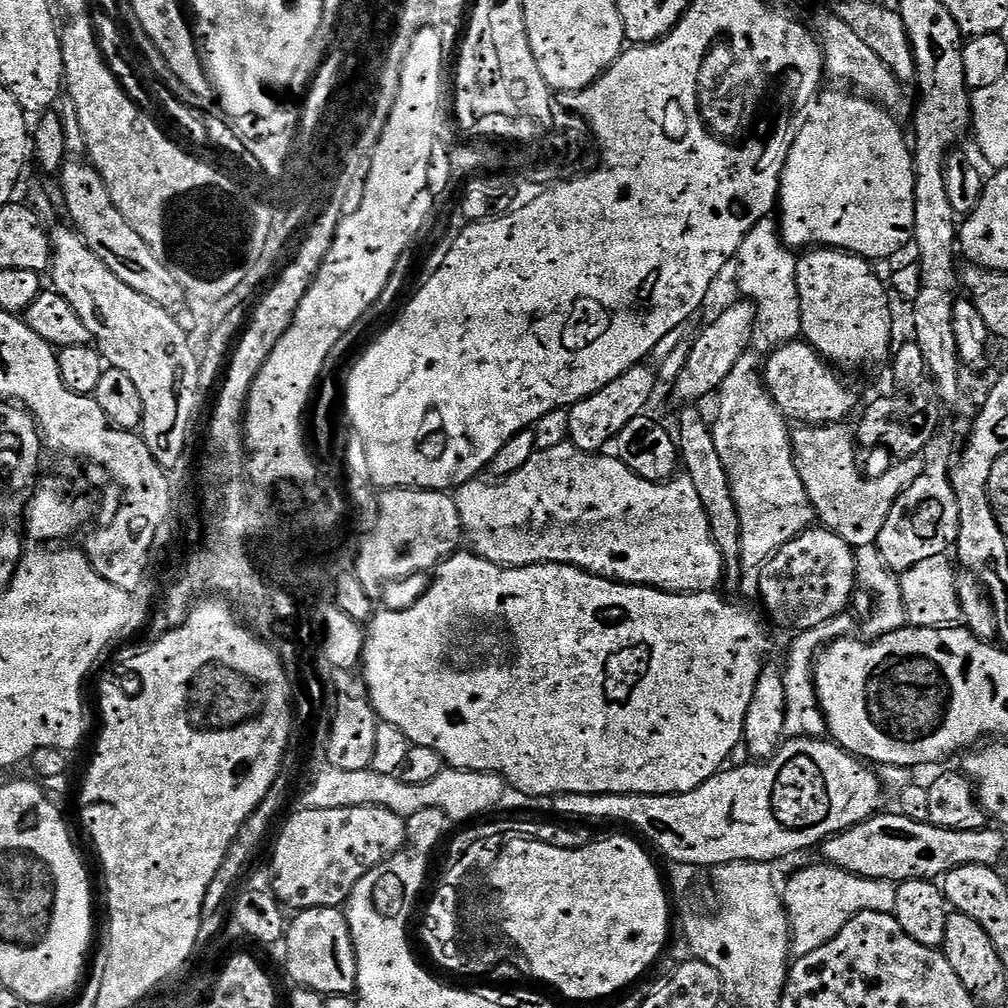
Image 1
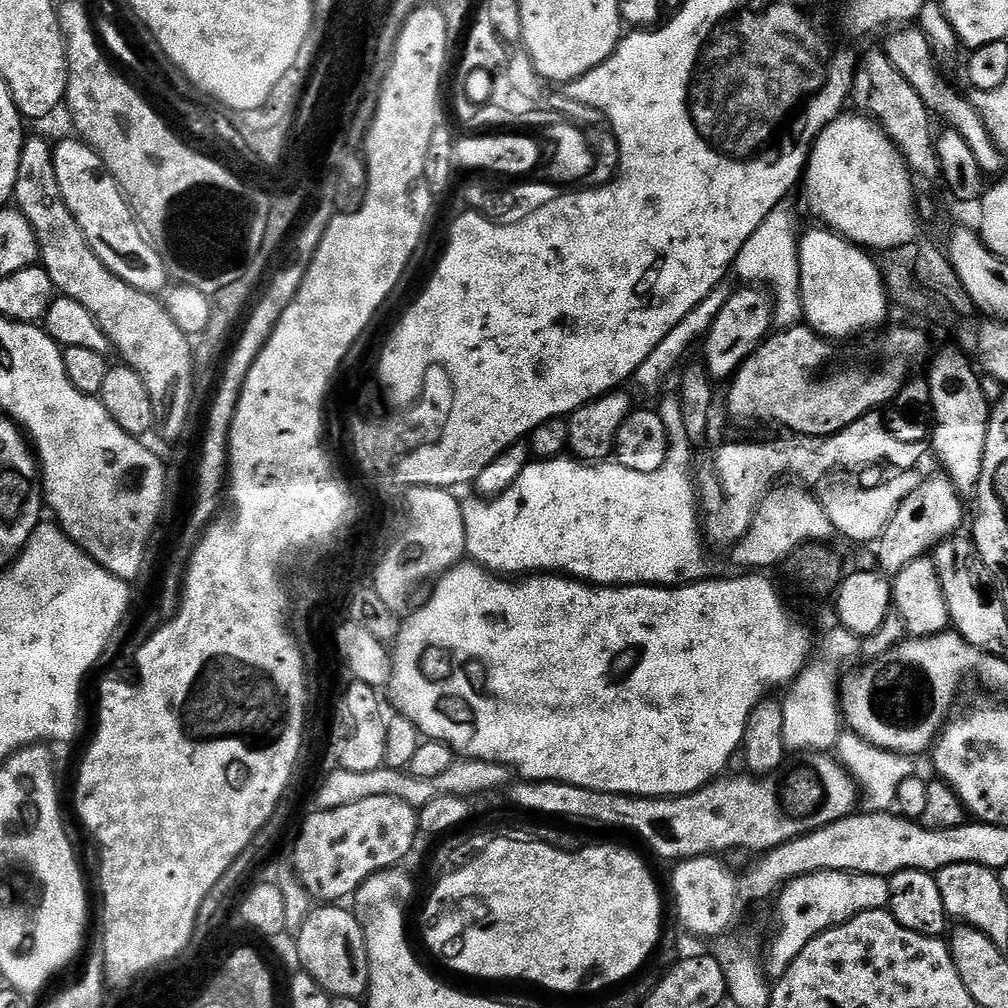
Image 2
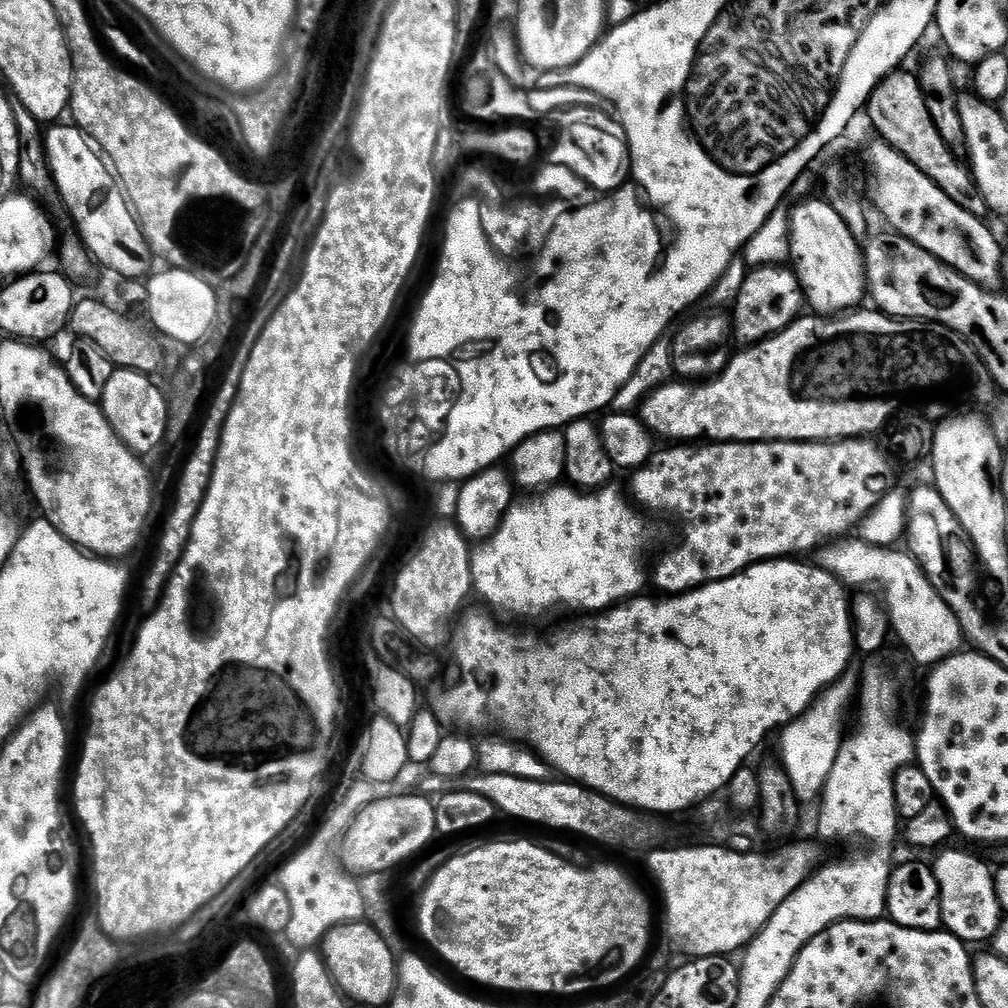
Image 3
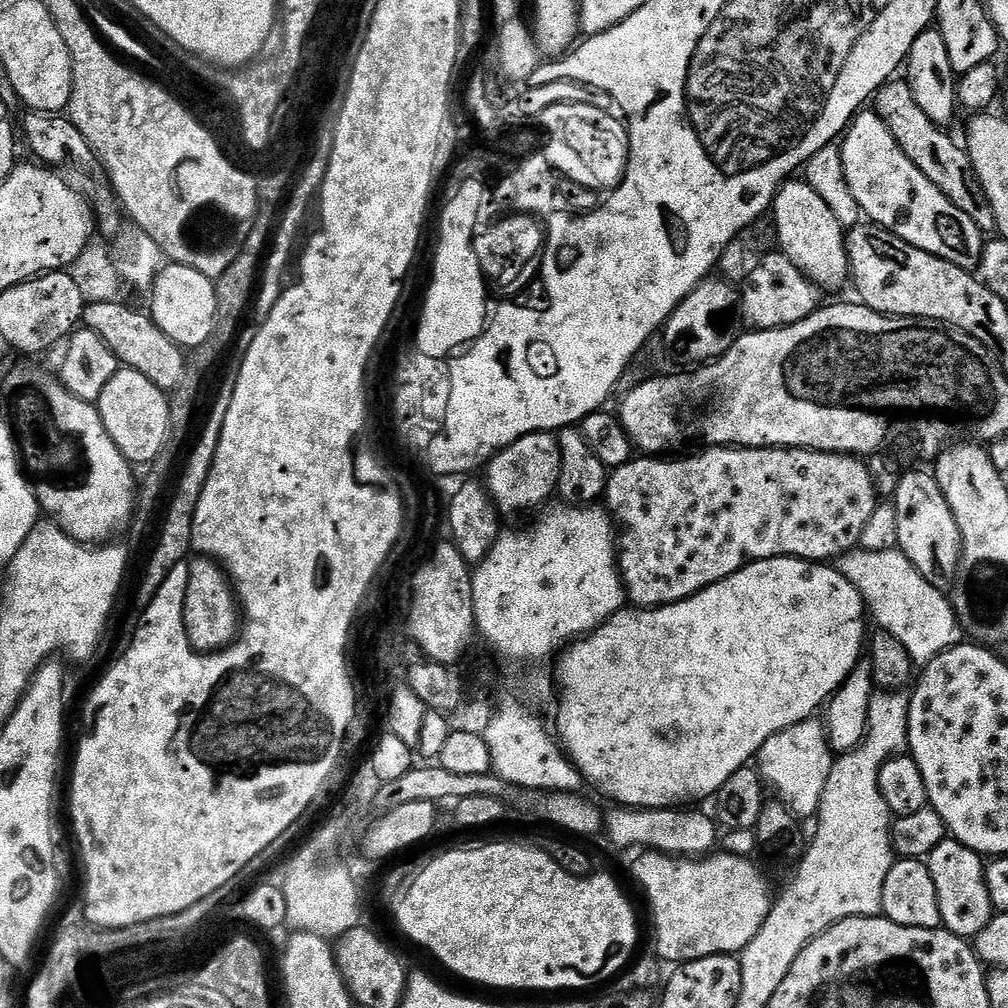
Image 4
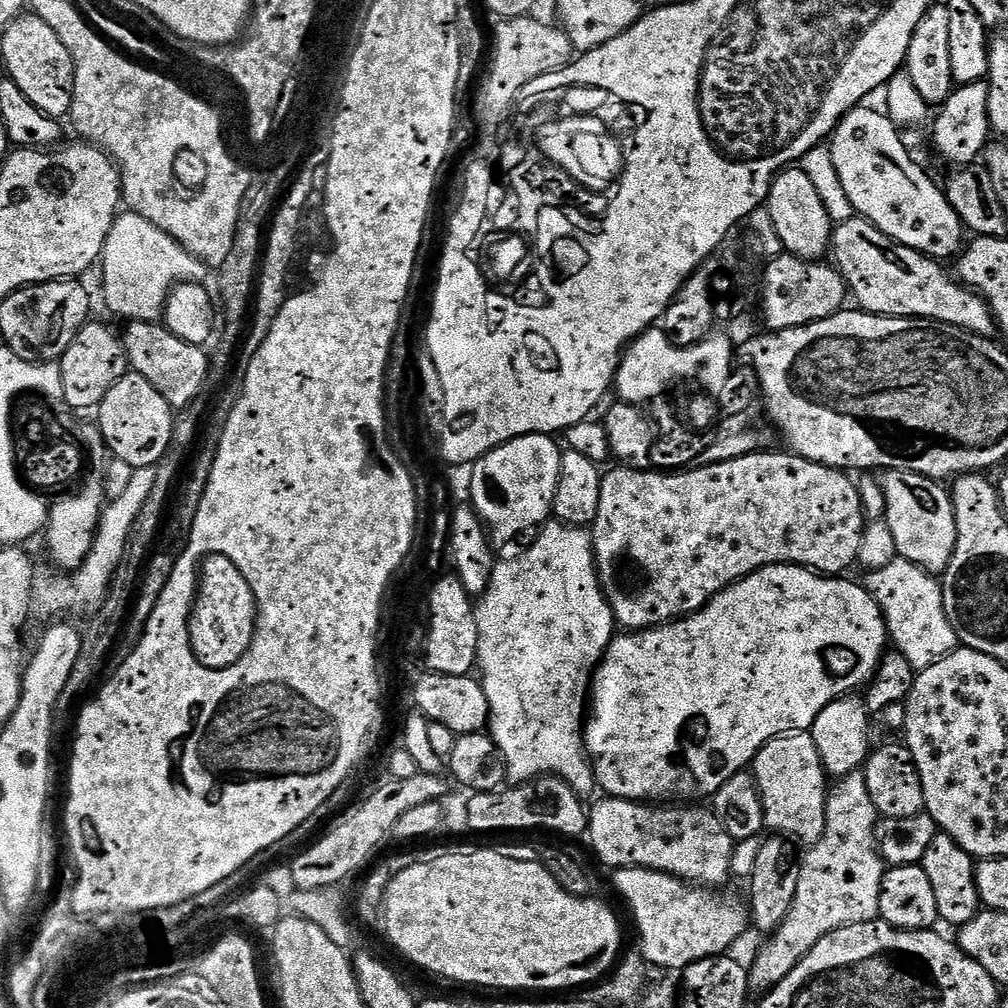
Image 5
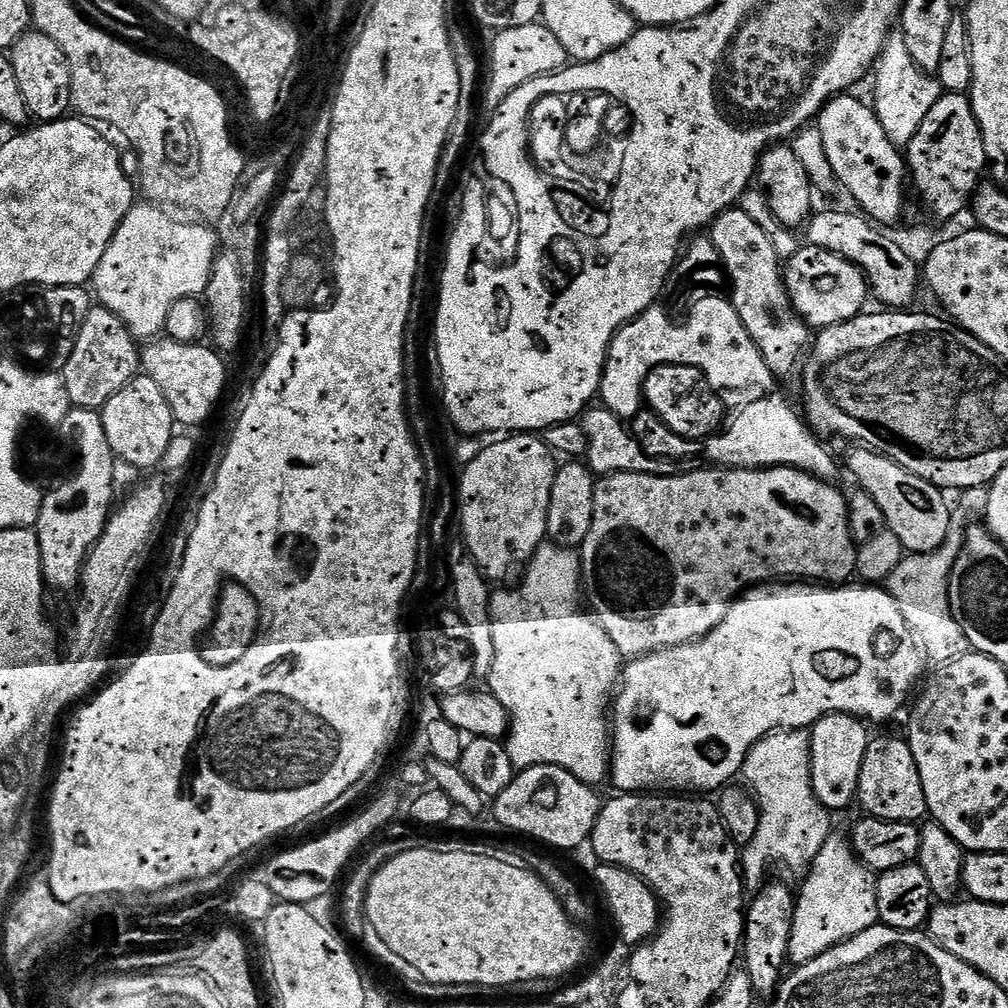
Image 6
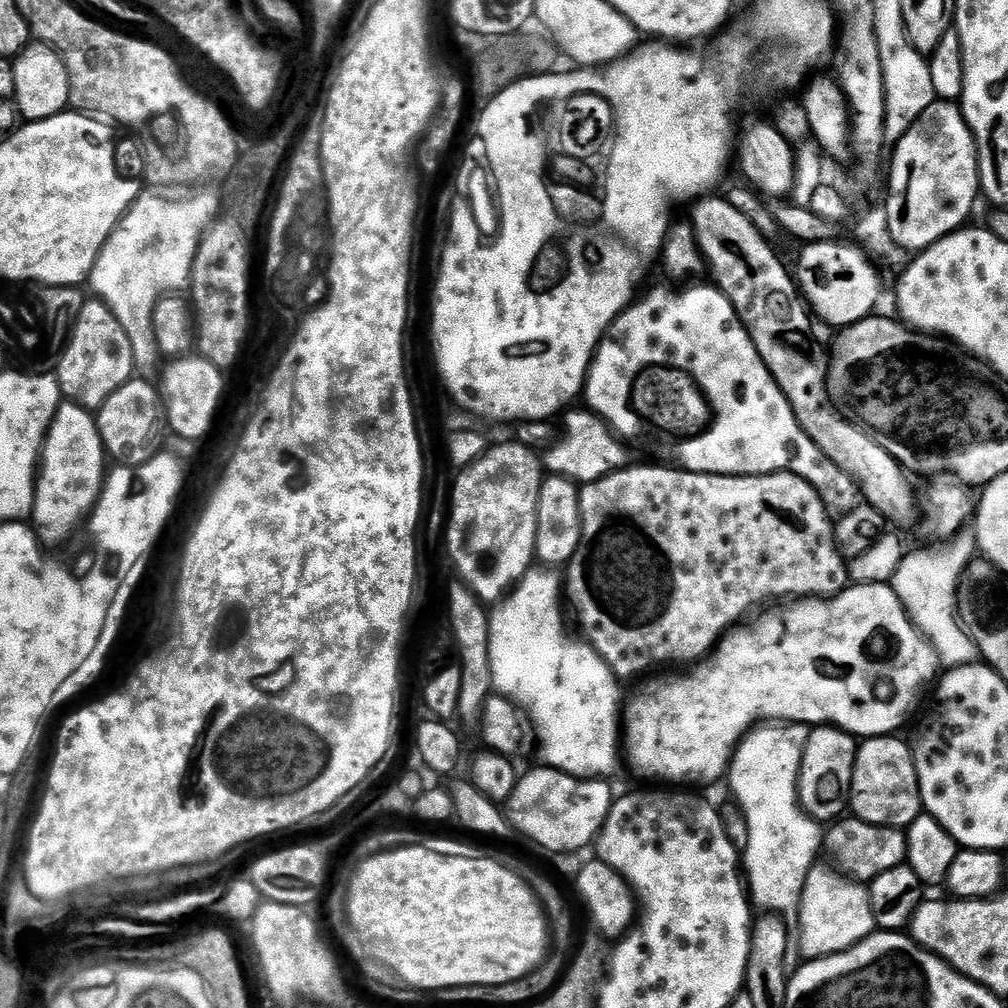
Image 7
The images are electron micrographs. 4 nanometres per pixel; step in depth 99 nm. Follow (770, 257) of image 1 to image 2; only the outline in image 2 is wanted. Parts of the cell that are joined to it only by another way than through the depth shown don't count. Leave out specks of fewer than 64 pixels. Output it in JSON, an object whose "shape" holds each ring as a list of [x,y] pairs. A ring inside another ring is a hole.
{"shape":[[[785,198],[766,214],[766,218],[746,238],[746,246],[738,250],[734,272],[748,286],[763,286],[774,299],[774,324],[777,329],[795,328],[804,320],[804,307],[800,293],[800,238],[796,232],[796,204]]]}

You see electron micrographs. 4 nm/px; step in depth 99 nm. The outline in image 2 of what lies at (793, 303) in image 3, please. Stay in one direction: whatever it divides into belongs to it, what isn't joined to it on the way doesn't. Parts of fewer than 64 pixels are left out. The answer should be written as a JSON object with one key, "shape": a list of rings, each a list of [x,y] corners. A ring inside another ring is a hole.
{"shape":[[[744,286],[736,290],[730,300],[703,337],[704,356],[709,376],[717,381],[727,381],[735,376],[745,360],[764,343],[774,328],[774,300],[767,291],[756,286]]]}

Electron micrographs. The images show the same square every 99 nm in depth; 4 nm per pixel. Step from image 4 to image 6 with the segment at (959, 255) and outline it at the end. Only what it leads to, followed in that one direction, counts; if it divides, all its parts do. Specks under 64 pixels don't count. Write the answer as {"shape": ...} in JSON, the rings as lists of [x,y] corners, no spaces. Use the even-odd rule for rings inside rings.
{"shape":[[[856,94],[836,96],[819,109],[818,127],[826,158],[833,167],[837,185],[856,199],[855,207],[869,221],[880,226],[892,226],[904,212],[906,160],[901,149],[887,137],[875,111],[852,95]]]}

